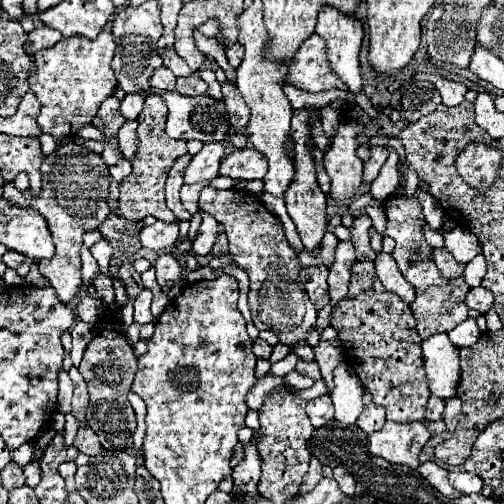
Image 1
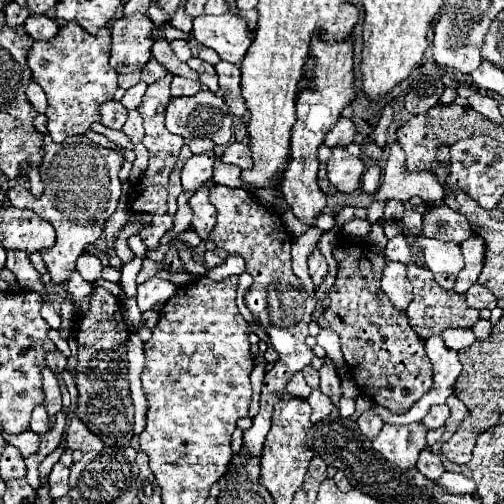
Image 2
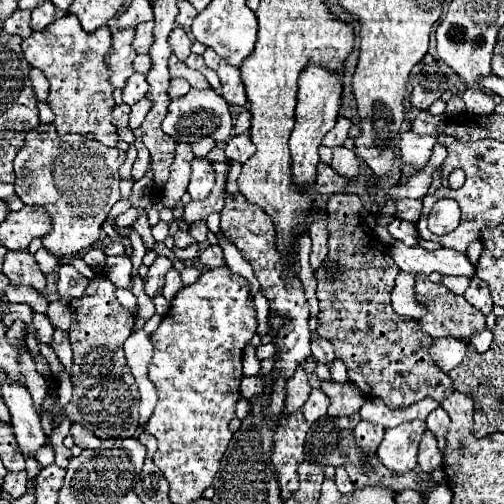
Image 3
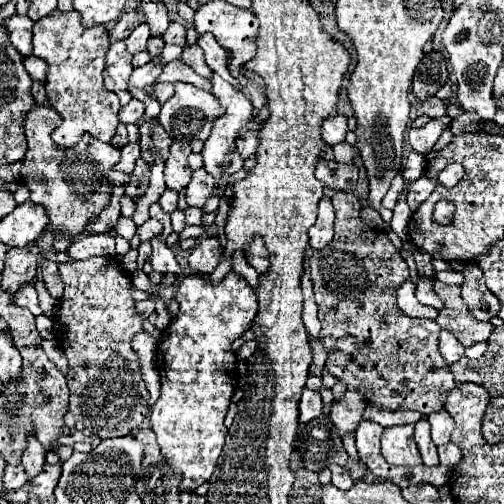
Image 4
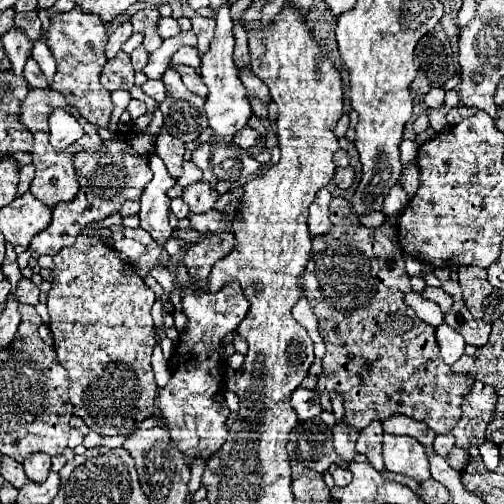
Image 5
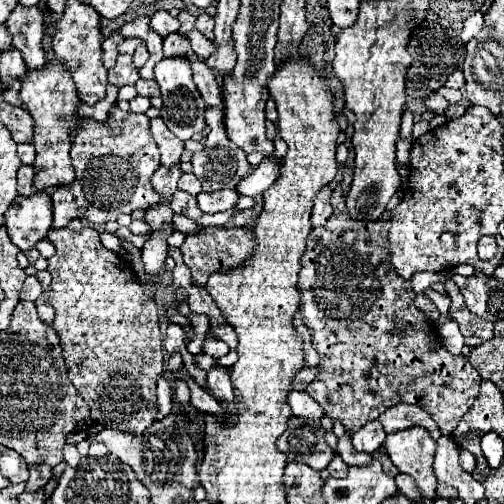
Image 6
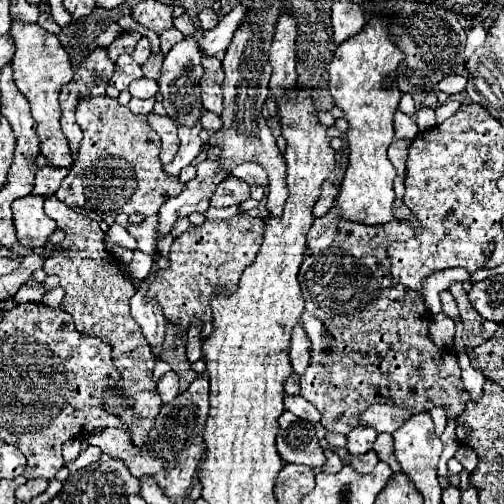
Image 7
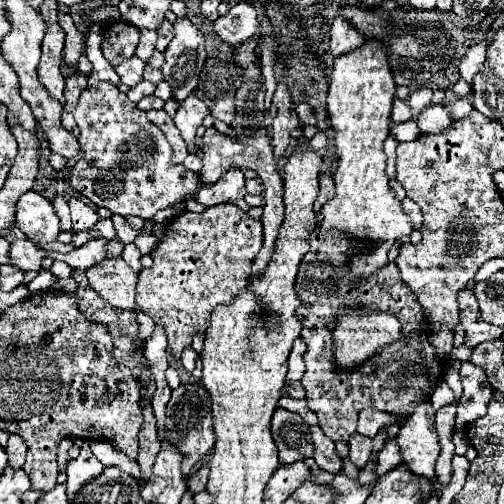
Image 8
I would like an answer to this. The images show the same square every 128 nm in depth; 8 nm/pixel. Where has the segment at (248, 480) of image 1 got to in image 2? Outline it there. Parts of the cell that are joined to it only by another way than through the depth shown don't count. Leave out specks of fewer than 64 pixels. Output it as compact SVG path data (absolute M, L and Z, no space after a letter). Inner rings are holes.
M214 186L210 189L211 203L218 209L218 222L210 234L210 240L216 242L216 246L226 248L228 252L236 252L246 262L246 272L252 274L252 286L246 292L246 306L256 316L256 322L264 328L282 328L286 334L278 332L266 332L270 338L270 344L280 354L280 360L274 364L274 368L266 374L264 386L262 386L262 398L260 398L260 412L252 422L252 428L244 430L242 436L242 454L244 456L260 456L262 444L266 440L266 434L270 430L270 418L274 404L280 400L278 394L286 388L288 380L310 364L314 352L306 346L304 338L308 336L308 324L312 320L312 314L318 306L316 296L308 296L304 292L304 286L292 272L290 264L290 246L292 246L292 234L286 230L282 216L276 210L270 210L268 206L258 204L252 195L242 188L228 188L228 186Z

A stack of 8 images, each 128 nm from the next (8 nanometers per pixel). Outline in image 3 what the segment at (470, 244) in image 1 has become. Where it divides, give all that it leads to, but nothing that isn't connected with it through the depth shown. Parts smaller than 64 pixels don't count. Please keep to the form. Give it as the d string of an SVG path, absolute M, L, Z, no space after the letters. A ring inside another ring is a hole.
M396 240L390 246L392 258L396 262L396 266L404 272L412 272L412 274L432 274L432 272L440 272L442 276L474 276L474 266L470 264L470 260L466 258L466 254L460 254L456 250L450 248L438 248L434 252L422 248L420 244L416 246L406 246L404 242Z

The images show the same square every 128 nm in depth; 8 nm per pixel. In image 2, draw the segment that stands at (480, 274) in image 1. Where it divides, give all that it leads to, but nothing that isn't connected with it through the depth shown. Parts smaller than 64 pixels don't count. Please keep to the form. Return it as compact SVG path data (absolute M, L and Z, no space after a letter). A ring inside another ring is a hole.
M470 236L462 244L462 250L464 250L466 266L458 274L458 280L456 280L456 292L460 292L460 294L464 294L472 284L476 284L476 280L484 268L482 266L484 264L484 240L480 240L478 236Z

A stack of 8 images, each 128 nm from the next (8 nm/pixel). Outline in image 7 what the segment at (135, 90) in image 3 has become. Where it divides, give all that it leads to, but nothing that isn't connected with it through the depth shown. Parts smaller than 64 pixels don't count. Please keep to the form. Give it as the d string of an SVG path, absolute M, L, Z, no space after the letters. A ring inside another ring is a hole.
M238 4L230 14L226 14L220 24L214 30L202 32L202 36L198 38L198 46L204 54L208 56L216 56L226 52L226 48L230 46L230 40L234 36L234 30L242 24L246 16L246 8L242 4Z

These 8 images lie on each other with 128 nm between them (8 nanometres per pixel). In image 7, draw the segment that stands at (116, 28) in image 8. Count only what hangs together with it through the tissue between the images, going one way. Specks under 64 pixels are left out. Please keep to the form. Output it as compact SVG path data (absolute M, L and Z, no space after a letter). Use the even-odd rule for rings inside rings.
M124 32L122 36L118 36L110 46L108 46L108 56L112 62L116 62L116 58L120 54L132 54L134 52L134 46L136 42L140 40L142 36L138 32Z

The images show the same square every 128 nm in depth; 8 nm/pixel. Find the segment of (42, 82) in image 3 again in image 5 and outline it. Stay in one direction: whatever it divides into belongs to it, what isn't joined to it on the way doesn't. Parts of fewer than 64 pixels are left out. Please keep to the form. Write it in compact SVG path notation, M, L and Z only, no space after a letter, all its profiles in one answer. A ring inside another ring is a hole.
M38 40L38 42L34 44L34 48L32 48L32 58L36 60L36 64L38 64L40 70L44 72L44 76L46 76L48 80L52 80L54 74L56 74L56 62L54 62L52 54L48 52L48 46L46 46L44 40Z

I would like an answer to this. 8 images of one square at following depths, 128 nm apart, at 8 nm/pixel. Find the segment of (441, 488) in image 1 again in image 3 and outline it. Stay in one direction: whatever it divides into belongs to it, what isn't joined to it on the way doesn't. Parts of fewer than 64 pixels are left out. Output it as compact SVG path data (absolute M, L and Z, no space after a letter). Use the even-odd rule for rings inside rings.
M424 432L418 450L418 466L422 472L434 472L442 468L442 454L436 448L436 438L432 436L432 432Z

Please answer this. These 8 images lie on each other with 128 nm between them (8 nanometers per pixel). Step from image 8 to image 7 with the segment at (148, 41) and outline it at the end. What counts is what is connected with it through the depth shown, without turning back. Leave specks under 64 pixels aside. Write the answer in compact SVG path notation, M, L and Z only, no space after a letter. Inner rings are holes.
M140 38L140 42L136 44L136 50L132 52L132 58L136 60L136 64L142 66L148 60L148 56L150 56L150 42L148 38Z

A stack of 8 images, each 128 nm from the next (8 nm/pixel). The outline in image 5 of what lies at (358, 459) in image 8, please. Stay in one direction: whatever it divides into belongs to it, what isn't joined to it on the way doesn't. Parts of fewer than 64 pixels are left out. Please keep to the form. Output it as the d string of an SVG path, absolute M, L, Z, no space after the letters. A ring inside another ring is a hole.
M372 422L370 426L360 430L360 436L356 440L356 452L368 456L368 462L378 470L384 472L384 460L382 460L382 424Z

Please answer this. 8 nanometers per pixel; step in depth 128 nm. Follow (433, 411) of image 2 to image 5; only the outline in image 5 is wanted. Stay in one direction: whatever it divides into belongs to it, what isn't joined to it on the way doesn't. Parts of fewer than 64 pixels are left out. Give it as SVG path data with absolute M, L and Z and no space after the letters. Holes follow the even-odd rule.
M450 432L436 436L436 440L434 440L434 450L436 450L436 454L440 454L442 458L446 458L452 448L454 448L454 438L452 438Z

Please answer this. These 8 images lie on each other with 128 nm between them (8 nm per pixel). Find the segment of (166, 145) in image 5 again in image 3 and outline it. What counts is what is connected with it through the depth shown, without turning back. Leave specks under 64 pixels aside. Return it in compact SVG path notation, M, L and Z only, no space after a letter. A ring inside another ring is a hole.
M178 144L176 158L170 168L170 180L162 192L162 204L172 208L184 194L190 178L190 162L194 160L190 144Z

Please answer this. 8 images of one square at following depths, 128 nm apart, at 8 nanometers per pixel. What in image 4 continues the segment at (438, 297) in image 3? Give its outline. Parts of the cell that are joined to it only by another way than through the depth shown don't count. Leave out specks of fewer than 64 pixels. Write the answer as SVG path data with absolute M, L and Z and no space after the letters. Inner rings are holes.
M434 280L432 286L434 286L434 292L440 296L440 300L444 302L444 308L436 316L436 322L440 324L440 328L454 332L454 336L464 346L472 346L476 342L488 340L494 326L490 322L476 320L468 312L468 306L460 296L460 286L448 286L440 280Z

